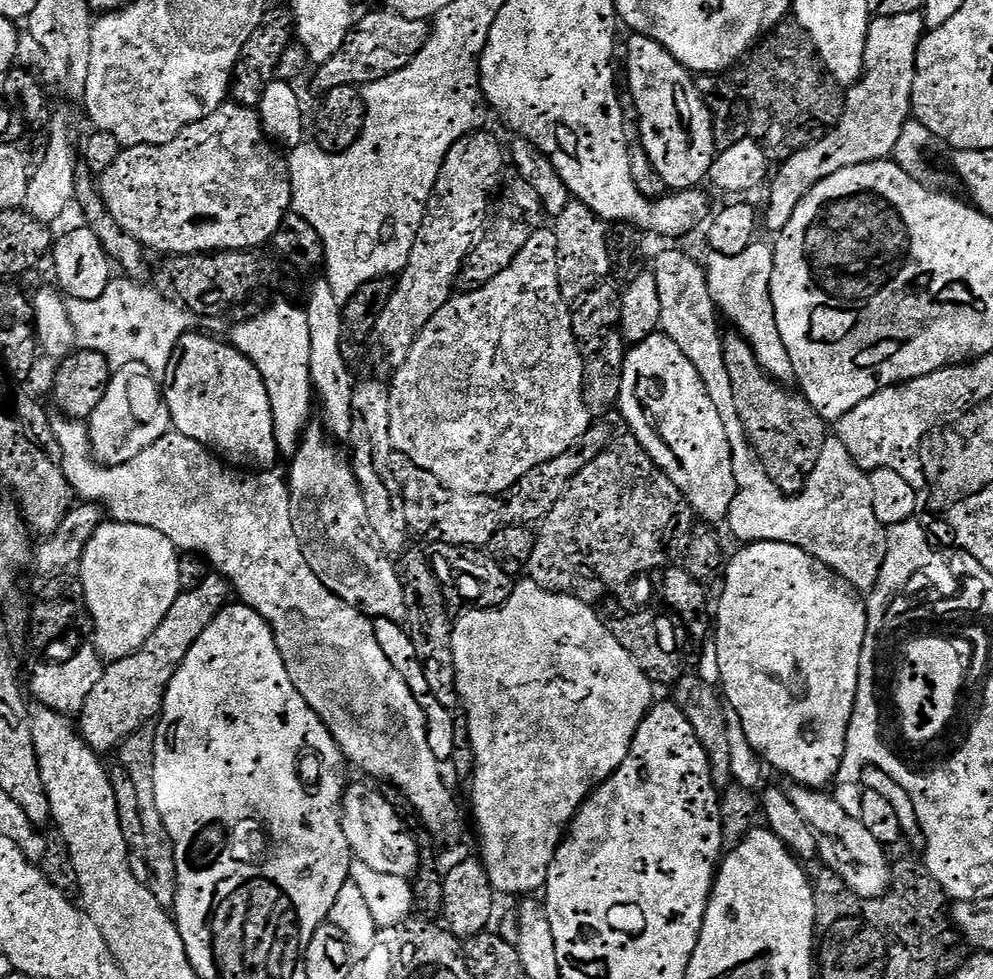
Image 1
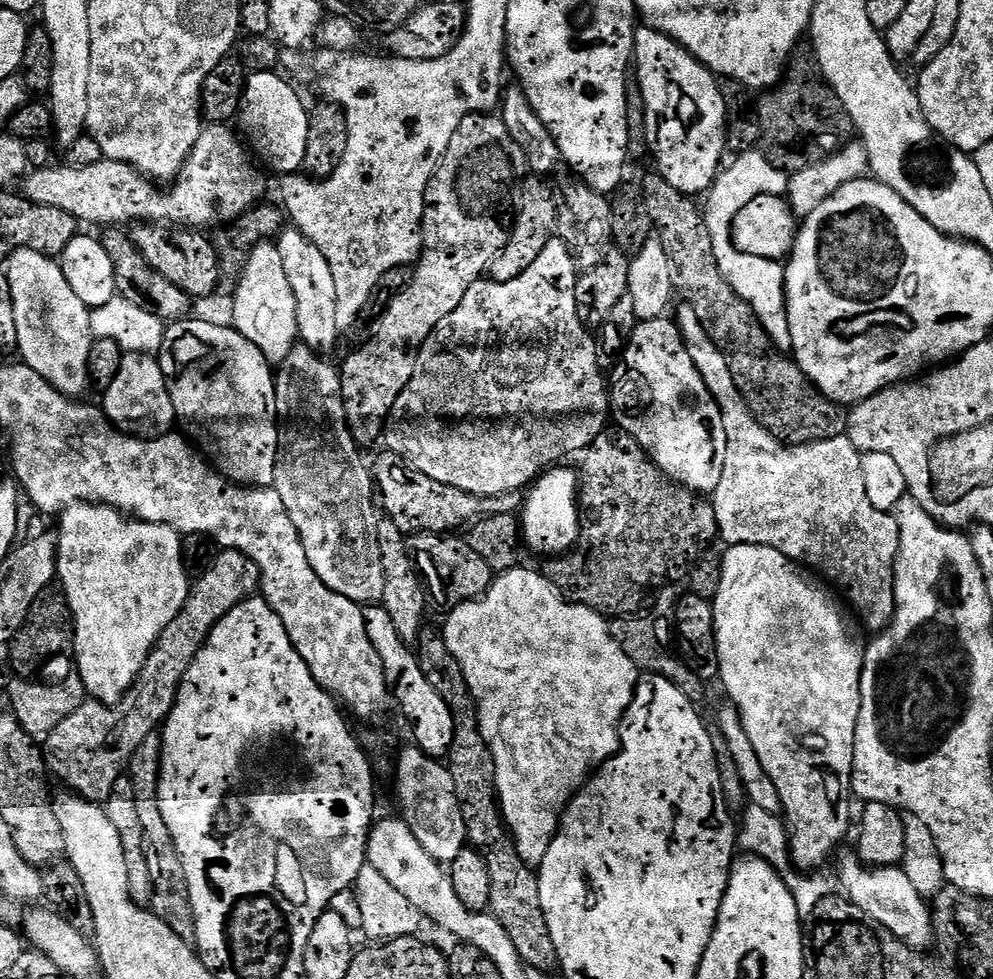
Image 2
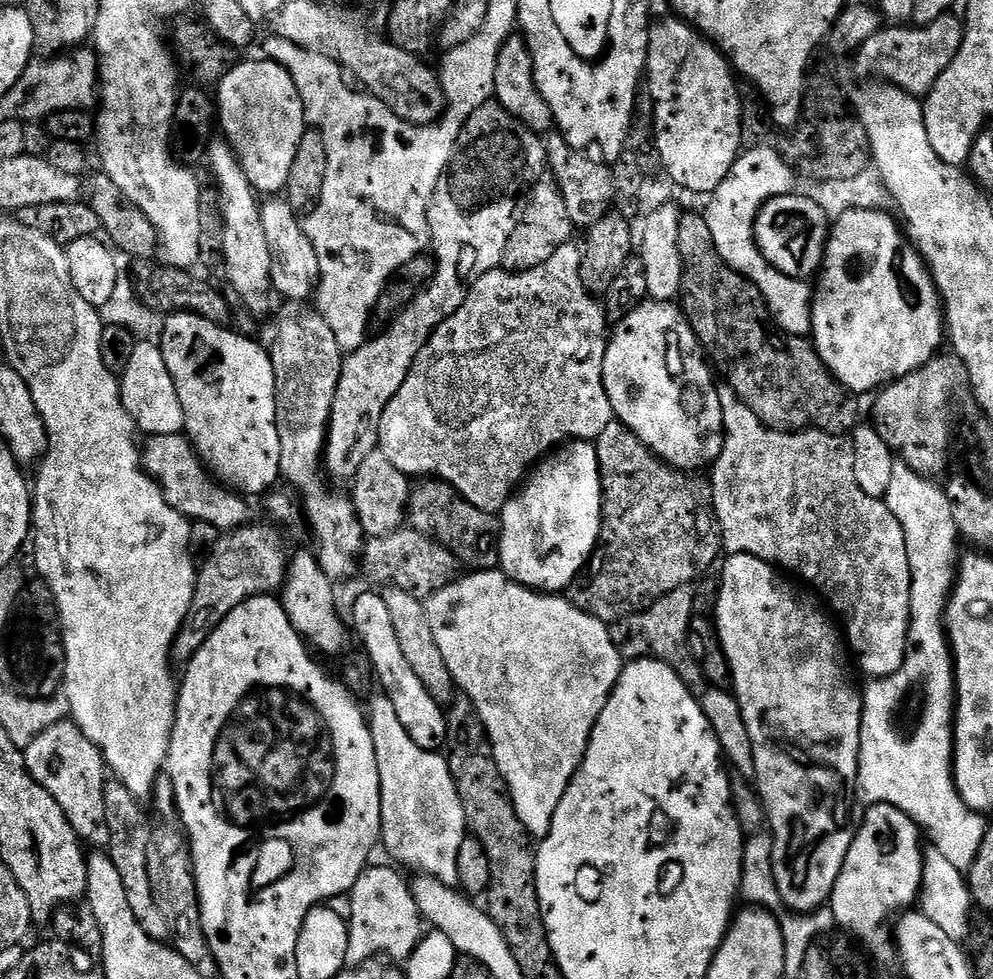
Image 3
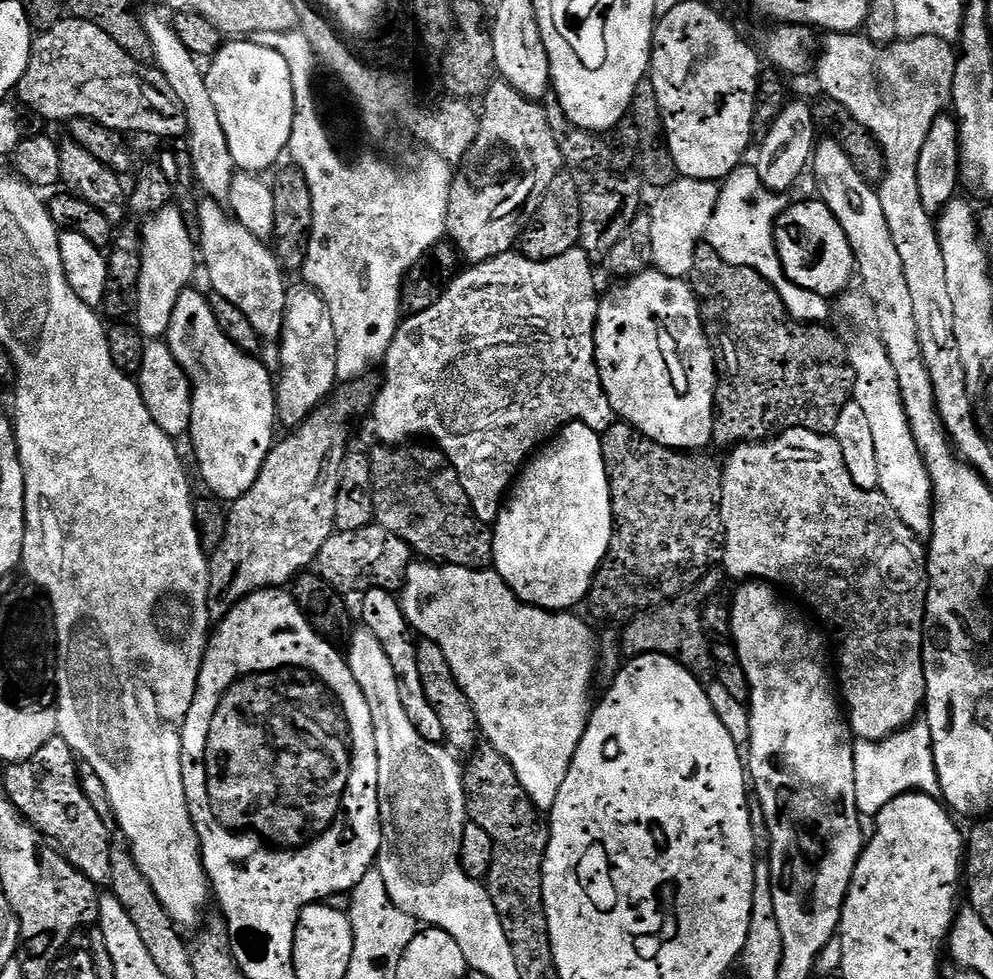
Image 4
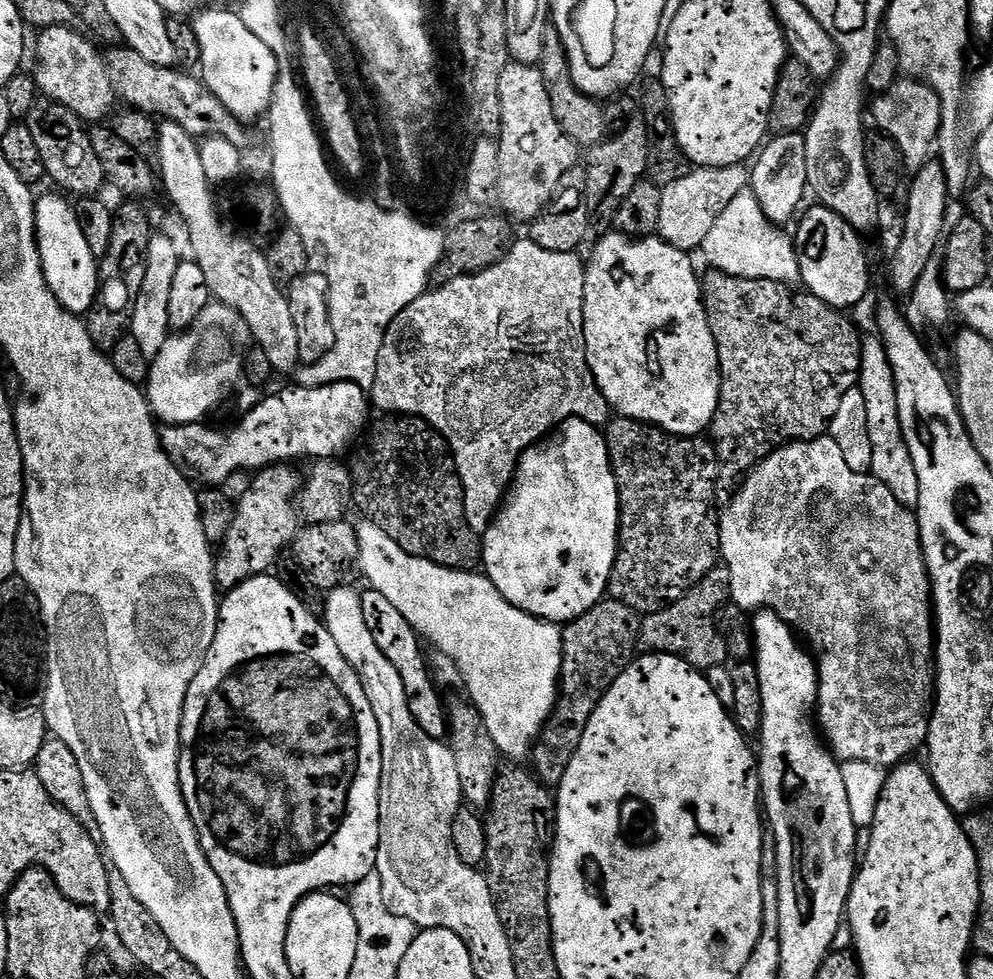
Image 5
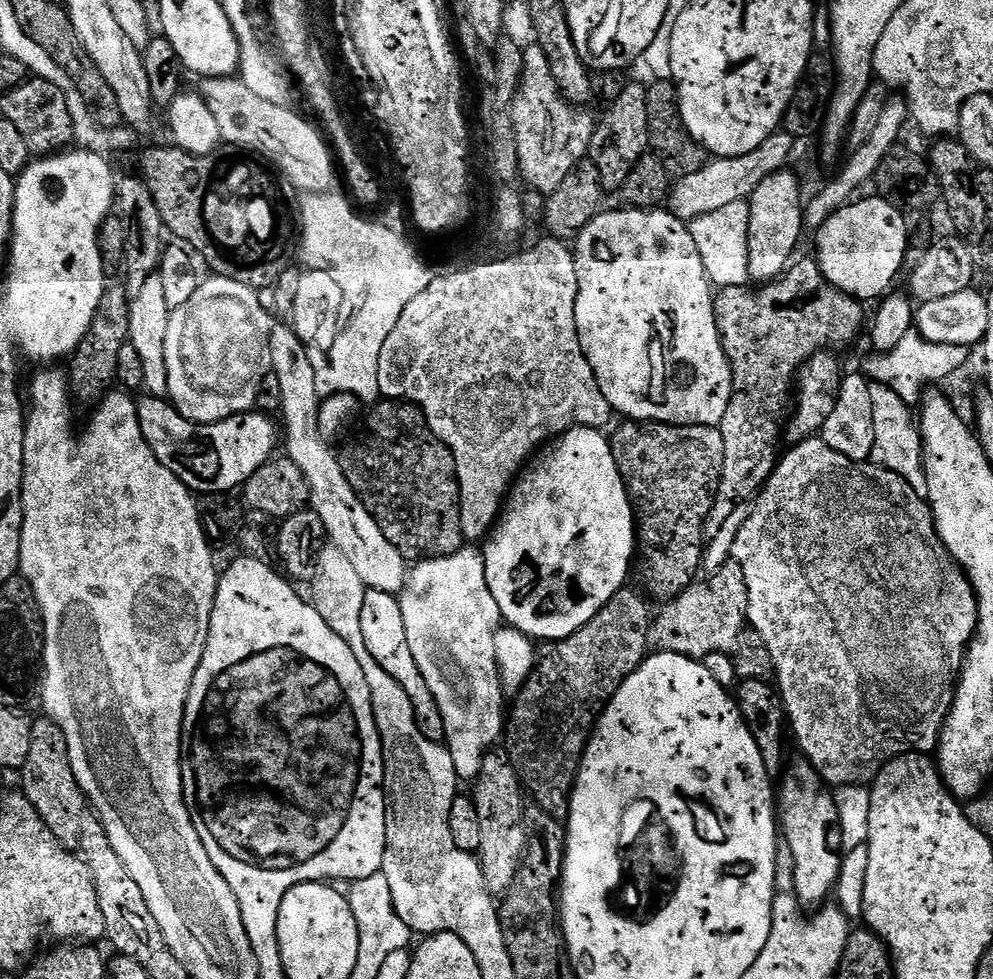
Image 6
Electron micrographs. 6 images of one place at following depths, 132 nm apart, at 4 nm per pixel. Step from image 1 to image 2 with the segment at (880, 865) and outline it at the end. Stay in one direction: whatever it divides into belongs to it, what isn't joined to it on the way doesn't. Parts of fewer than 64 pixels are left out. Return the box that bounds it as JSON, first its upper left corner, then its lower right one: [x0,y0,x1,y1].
[838,851,933,950]

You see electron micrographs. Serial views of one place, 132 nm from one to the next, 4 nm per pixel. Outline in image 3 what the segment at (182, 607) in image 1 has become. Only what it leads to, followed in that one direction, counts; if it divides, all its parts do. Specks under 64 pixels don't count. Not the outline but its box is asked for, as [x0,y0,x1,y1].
[23,522,290,849]

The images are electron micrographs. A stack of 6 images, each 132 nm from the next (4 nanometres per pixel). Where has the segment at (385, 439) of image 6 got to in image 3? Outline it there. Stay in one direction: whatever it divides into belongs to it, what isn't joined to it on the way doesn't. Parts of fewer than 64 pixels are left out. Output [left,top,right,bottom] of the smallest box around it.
[406,478,500,570]

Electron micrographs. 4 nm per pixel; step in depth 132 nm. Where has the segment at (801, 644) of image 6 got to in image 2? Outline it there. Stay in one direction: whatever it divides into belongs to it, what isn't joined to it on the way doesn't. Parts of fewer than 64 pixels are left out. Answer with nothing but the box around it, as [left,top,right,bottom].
[674,303,900,633]

